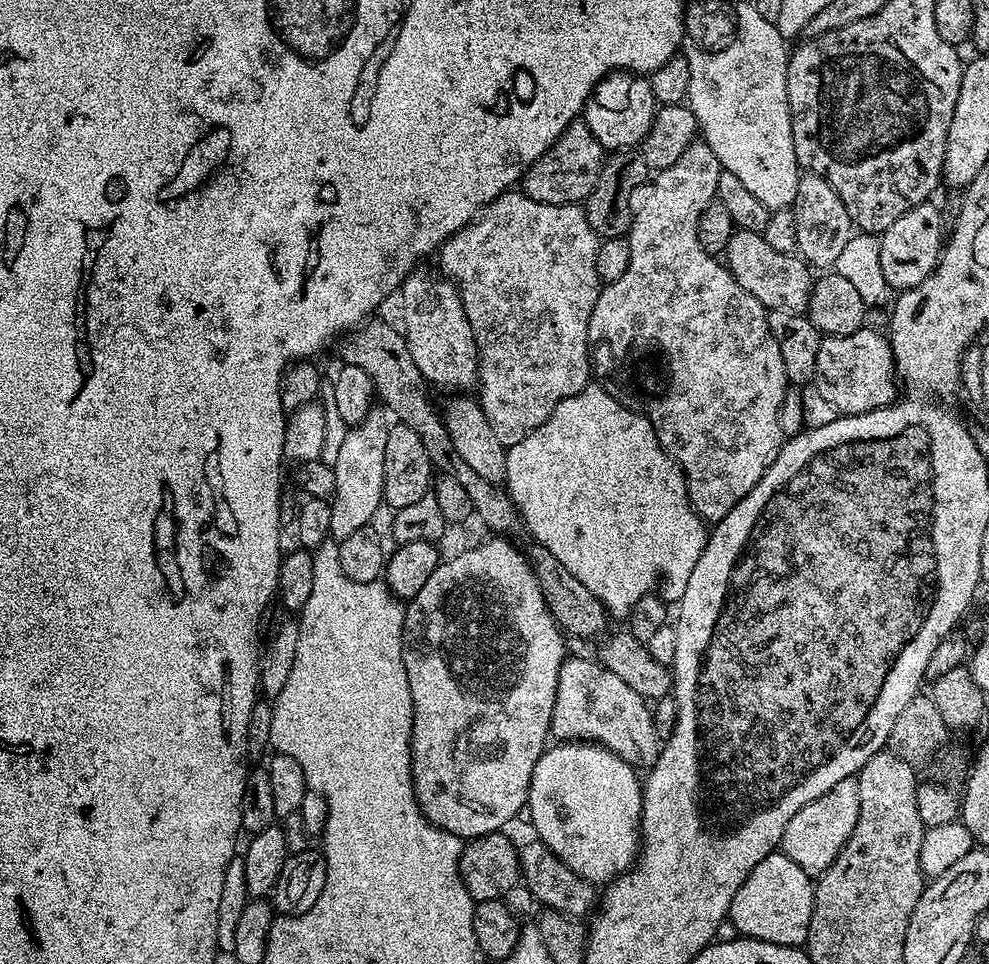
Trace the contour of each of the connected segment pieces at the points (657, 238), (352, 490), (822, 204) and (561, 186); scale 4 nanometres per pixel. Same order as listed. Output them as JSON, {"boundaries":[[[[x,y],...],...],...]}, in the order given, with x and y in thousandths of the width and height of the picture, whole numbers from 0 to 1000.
{"boundaries":[[[[702,147],[681,168],[681,172],[673,172],[662,179],[663,183],[656,191],[647,191],[639,199],[639,204],[634,204],[633,212],[643,216],[639,220],[639,233],[633,240],[636,251],[637,268],[636,275],[633,276],[632,283],[619,294],[612,294],[605,305],[605,313],[601,313],[601,322],[597,326],[597,338],[595,339],[595,356],[597,358],[597,382],[605,393],[606,401],[617,408],[620,413],[631,419],[639,426],[652,432],[661,442],[661,450],[667,460],[667,466],[684,478],[684,482],[692,489],[694,504],[696,505],[696,516],[700,522],[700,527],[708,538],[713,541],[723,541],[734,537],[738,529],[770,496],[770,492],[778,481],[783,479],[783,475],[789,469],[791,451],[788,444],[788,423],[791,421],[792,411],[796,409],[799,401],[795,380],[791,380],[791,367],[787,363],[787,355],[783,355],[781,343],[777,337],[778,321],[772,318],[762,305],[750,301],[742,288],[742,284],[735,278],[721,262],[716,261],[710,255],[706,247],[706,230],[710,218],[724,206],[726,197],[726,185],[729,180],[729,172],[722,156],[711,147]]],[[[374,425],[364,440],[357,441],[349,452],[339,488],[339,508],[335,518],[335,539],[333,557],[344,563],[359,550],[371,547],[382,527],[387,524],[389,506],[390,450],[393,446],[387,426]]],[[[814,177],[807,189],[807,201],[799,215],[803,226],[807,226],[808,265],[818,275],[826,274],[829,280],[840,279],[847,263],[863,244],[863,233],[859,222],[855,222],[855,214],[851,214],[851,205],[847,205],[843,193],[839,193],[835,184]]],[[[583,122],[574,129],[566,143],[553,155],[541,169],[535,171],[527,182],[526,195],[530,202],[541,209],[556,213],[587,211],[600,199],[613,162],[611,155],[589,123]]]]}

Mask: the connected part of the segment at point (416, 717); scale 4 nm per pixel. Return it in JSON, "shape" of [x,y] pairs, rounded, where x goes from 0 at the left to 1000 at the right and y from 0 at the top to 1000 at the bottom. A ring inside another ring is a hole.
{"shape":[[[493,559],[497,560],[491,561],[490,564],[481,564],[473,572],[465,572],[444,584],[435,600],[431,601],[427,612],[412,623],[408,632],[406,687],[411,691],[411,703],[415,707],[417,725],[417,814],[421,821],[421,830],[425,833],[425,841],[433,853],[440,859],[446,859],[466,869],[480,869],[513,860],[513,855],[525,842],[531,841],[540,795],[556,772],[557,743],[560,741],[562,718],[565,716],[565,695],[572,684],[571,661],[552,629],[550,617],[544,608],[544,600],[538,594],[538,586],[533,576],[527,570],[525,573],[518,565],[521,563],[513,559]]]}

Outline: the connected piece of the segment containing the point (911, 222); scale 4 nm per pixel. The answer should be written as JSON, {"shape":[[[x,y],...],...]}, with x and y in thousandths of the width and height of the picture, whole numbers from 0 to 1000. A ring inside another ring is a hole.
{"shape":[[[942,210],[926,212],[916,218],[916,222],[912,222],[904,234],[889,242],[889,271],[899,300],[913,301],[928,297],[945,280],[957,249],[957,233],[951,217],[944,213]]]}

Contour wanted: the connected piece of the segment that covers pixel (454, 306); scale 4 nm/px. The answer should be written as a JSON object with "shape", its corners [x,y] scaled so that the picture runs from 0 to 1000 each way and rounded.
{"shape":[[[425,276],[407,287],[405,295],[408,296],[404,299],[404,311],[408,314],[406,343],[413,355],[415,371],[419,371],[419,380],[423,380],[434,399],[450,398],[453,402],[473,405],[469,402],[476,398],[478,401],[483,394],[479,342],[471,330],[461,296],[452,288],[441,286],[436,286]]]}

